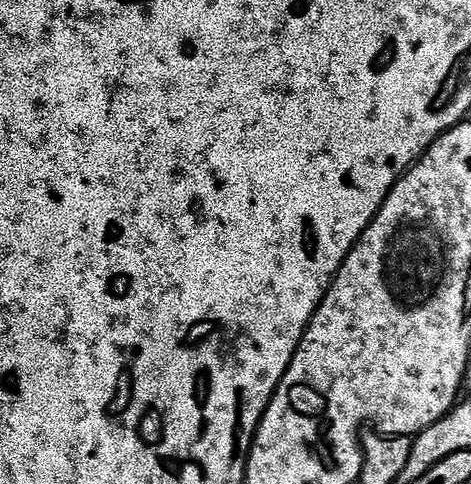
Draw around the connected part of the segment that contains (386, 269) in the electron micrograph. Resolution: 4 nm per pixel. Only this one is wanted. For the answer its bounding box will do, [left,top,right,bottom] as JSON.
[382,217,452,309]

